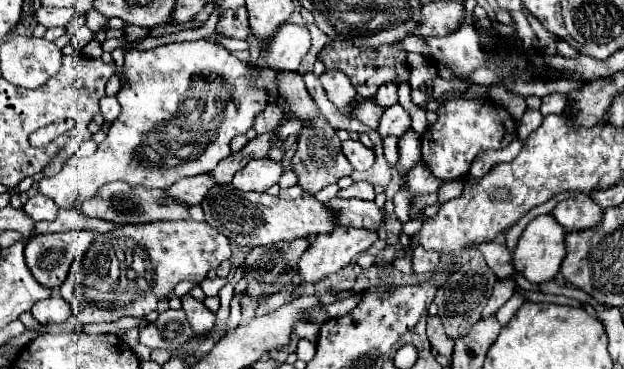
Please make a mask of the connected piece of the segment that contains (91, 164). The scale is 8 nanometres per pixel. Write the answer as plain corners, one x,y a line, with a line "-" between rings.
286,24
278,30
278,36
272,38
270,48
266,48
264,56
258,58
254,70
248,70
246,62
240,62
226,48
210,40
176,42
150,50
126,52
124,74
120,76
120,90
116,94
122,112
118,120
110,124
106,140
98,146
98,150
92,156
88,158
74,156
66,162
66,166
56,176
42,178
38,192
50,196
58,208
76,208
78,204
92,200
92,196
108,182
120,180
130,186
168,188
170,184
176,184
182,178
198,176
202,172
214,170
220,160
232,154
230,150
232,138
238,134
246,134
252,128
254,116
262,112
264,106
268,104
268,88
278,86
282,72
296,72
308,48
310,48
308,30
302,26

